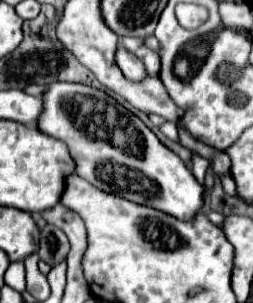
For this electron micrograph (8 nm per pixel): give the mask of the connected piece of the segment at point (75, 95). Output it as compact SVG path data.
M50 83L42 93L42 113L36 121L36 127L46 135L64 141L76 165L76 175L80 175L94 187L100 187L102 191L120 195L140 205L156 207L178 219L192 219L196 209L204 207L204 187L194 179L184 161L168 147L164 147L134 113L130 113L104 91L80 83Z

